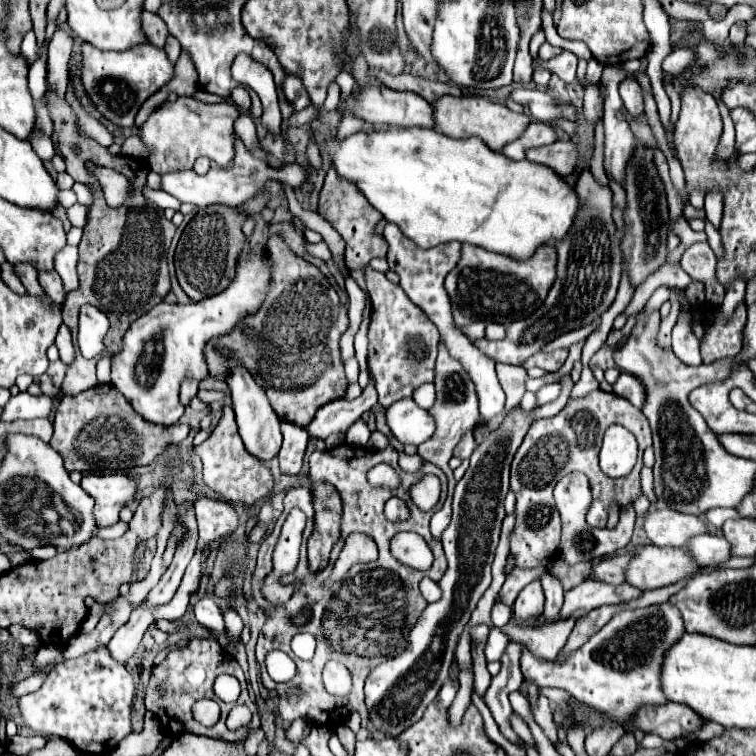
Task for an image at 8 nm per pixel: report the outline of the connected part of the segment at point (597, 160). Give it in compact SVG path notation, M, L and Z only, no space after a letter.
M599 121L594 132L594 154L591 160L591 173L601 185L608 186L609 180L603 167L604 161L604 127L603 121Z

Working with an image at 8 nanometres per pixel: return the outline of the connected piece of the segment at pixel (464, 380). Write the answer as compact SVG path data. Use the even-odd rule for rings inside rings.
M439 343L439 357L437 357L437 365L435 365L435 387L437 387L437 401L435 405L429 409L429 413L435 419L435 433L431 439L427 439L425 443L419 445L419 455L429 461L435 463L439 469L443 469L443 473L449 479L449 495L445 505L433 515L431 519L431 533L435 539L441 537L441 531L449 525L451 519L451 499L453 499L453 487L455 487L455 477L453 471L449 467L449 459L453 457L453 447L461 441L461 437L477 427L477 419L479 419L479 399L477 399L477 389L473 387L473 381L469 379L469 373L461 367L461 363L457 359L453 359L449 355L449 349L445 349L443 343Z

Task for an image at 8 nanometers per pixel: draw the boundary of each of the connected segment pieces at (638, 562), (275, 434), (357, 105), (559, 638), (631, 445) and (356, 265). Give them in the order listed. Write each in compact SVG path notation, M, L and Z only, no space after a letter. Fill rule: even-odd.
M641 547L625 569L625 581L641 591L657 589L691 577L699 565L695 565L687 551L673 547Z
M235 365L233 371L229 371L229 375L225 377L225 381L227 381L231 397L233 397L233 411L237 415L239 435L241 435L247 451L253 453L261 461L271 461L281 449L281 431L279 431L281 421L277 419L277 413L273 411L273 407L265 395L265 389L259 387L259 383L241 365Z
M355 85L355 89L351 91L351 95L347 95L339 105L337 111L343 115L345 111L353 111L353 115L361 115L361 119L365 119L367 123L373 123L377 127L385 127L385 125L399 125L399 127L433 127L433 119L431 119L431 107L429 103L411 93L411 91L397 91L391 89L387 85Z
M565 619L565 621L555 621L549 625L539 625L533 629L523 629L511 623L507 623L503 629L505 633L509 633L511 639L525 643L527 647L531 647L531 653L535 653L537 657L541 655L543 659L555 659L561 651L561 645L567 641L569 633L573 631L573 623L575 619Z
M611 425L601 447L601 469L609 477L625 477L637 461L637 441L621 425Z
M331 167L323 189L319 197L319 215L323 215L335 231L345 239L345 265L349 271L361 271L373 257L385 257L389 251L389 245L385 243L385 237L381 237L375 227L383 219L375 207L369 205L369 201L361 195L361 191L355 187L355 183L349 183L341 179L335 169Z

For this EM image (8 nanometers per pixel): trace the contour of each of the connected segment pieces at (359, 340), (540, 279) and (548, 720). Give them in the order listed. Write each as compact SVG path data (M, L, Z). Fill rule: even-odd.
M371 306L363 310L362 322L354 338L355 357L359 364L360 371L368 369L368 328L371 320Z
M465 245L461 247L461 259L453 271L449 271L445 279L445 289L451 303L471 319L479 319L483 323L501 323L509 325L517 319L529 317L535 309L541 307L549 287L555 281L555 247L541 245L533 257L527 261L515 261L501 253L491 253L481 247Z
M539 695L539 701L537 701L537 707L535 707L533 715L535 715L537 725L539 725L539 727L543 729L543 733L549 737L549 741L551 741L553 745L557 745L557 743L559 743L557 727L555 727L555 723L553 723L553 711L551 711L551 707L549 707L549 699L547 699L547 697L541 697L541 695Z

